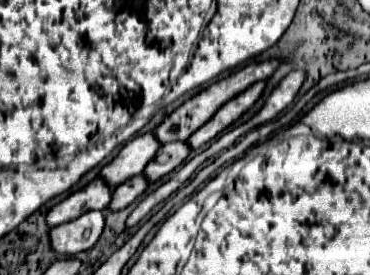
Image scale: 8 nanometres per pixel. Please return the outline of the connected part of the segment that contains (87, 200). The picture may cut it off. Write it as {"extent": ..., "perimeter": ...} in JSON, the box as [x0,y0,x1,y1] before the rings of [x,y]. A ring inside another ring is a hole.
{"extent":[45,179,113,227],"perimeter":[[[95,179],[89,185],[73,191],[69,197],[59,201],[57,205],[53,205],[45,215],[47,225],[55,227],[61,223],[73,221],[75,217],[81,217],[87,211],[105,209],[111,201],[111,193],[113,189],[109,189],[101,179]]]}

